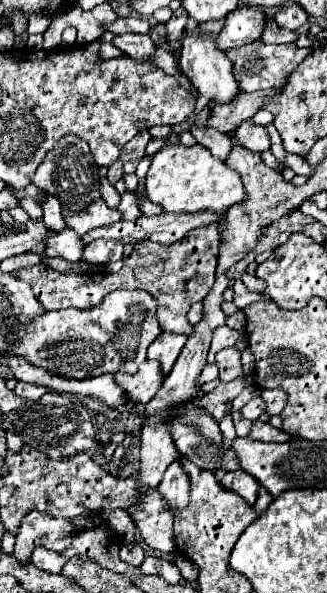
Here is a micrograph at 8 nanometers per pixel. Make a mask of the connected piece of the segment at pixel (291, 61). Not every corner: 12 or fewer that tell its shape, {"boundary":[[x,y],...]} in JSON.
{"boundary":[[261,41],[229,49],[239,89],[279,85],[309,53]]}

